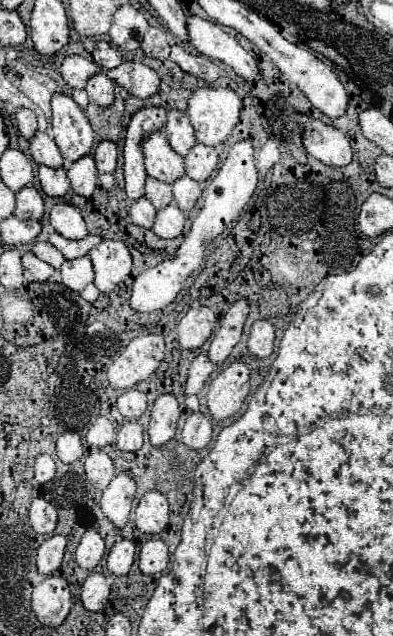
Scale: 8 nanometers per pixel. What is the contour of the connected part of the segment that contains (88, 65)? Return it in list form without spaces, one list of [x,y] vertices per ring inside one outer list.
[[[68,55],[60,65],[60,73],[62,73],[62,79],[68,83],[68,87],[84,89],[90,77],[102,73],[102,67],[86,57]]]

